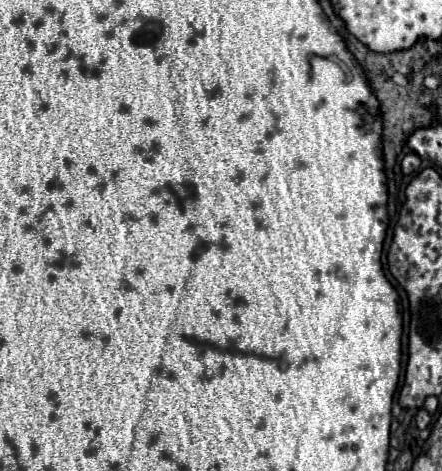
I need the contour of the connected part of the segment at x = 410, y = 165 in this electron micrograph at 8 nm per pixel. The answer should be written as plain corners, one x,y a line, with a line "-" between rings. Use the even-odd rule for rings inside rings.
409,153
409,155
405,155
403,157
403,161
401,161
401,167
403,167
403,173
413,173
413,171
417,171
419,169
419,165
421,165
421,159
419,159
419,155
415,155
415,153

